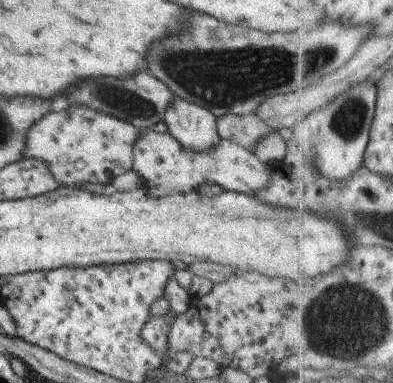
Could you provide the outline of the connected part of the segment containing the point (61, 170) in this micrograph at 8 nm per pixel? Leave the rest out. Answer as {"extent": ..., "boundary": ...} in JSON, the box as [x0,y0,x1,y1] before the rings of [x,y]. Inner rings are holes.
{"extent":[23,107,140,188],"boundary":[[[69,107],[51,111],[25,131],[23,158],[39,159],[53,173],[60,187],[73,188],[77,183],[109,185],[111,179],[131,170],[131,149],[140,129],[101,111],[87,107]]]}

